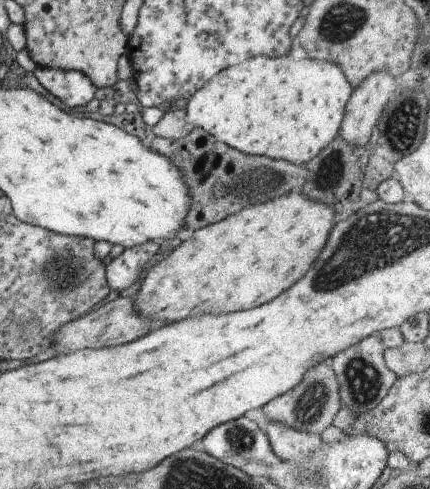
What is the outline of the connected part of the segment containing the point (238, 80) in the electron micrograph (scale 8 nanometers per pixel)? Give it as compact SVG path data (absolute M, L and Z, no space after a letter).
M289 54L268 58L258 55L217 72L188 98L186 122L198 127L230 148L247 155L282 159L304 166L337 136L352 88L334 64L312 59L293 59Z

